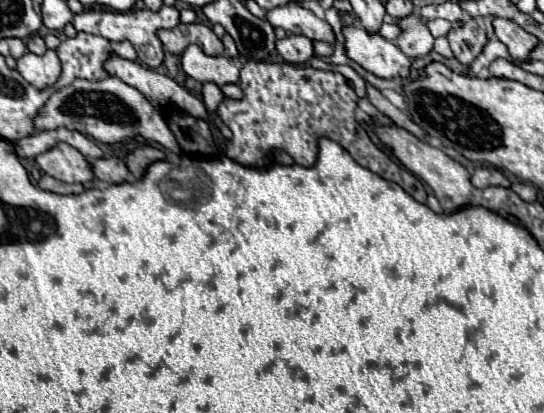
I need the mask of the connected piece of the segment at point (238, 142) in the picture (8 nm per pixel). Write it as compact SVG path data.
M249 60L241 68L239 86L243 90L243 98L225 98L217 110L225 126L233 132L231 140L227 140L227 156L235 162L261 168L261 150L279 148L285 150L299 166L313 166L317 158L317 140L319 136L327 136L333 142L337 140L363 168L383 176L385 180L397 182L417 202L425 202L423 184L407 168L395 164L385 152L381 152L357 124L357 94L347 86L341 74L317 70L305 64L297 66L289 62Z

